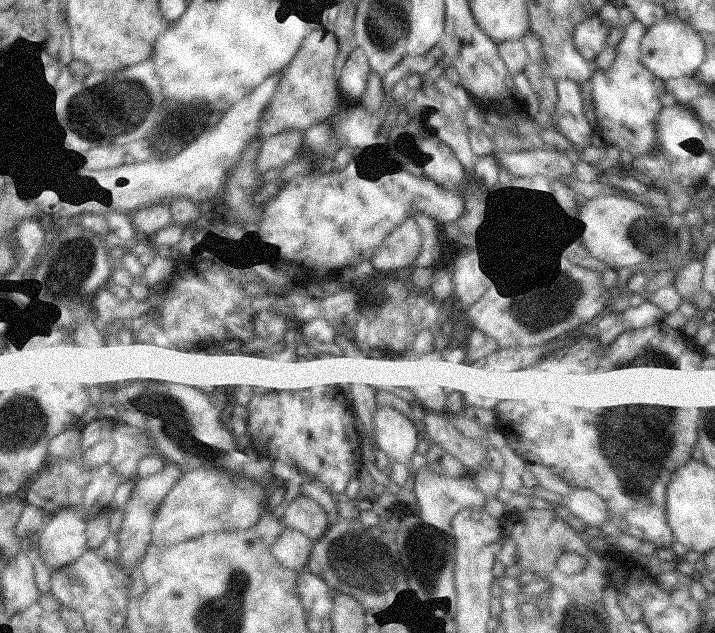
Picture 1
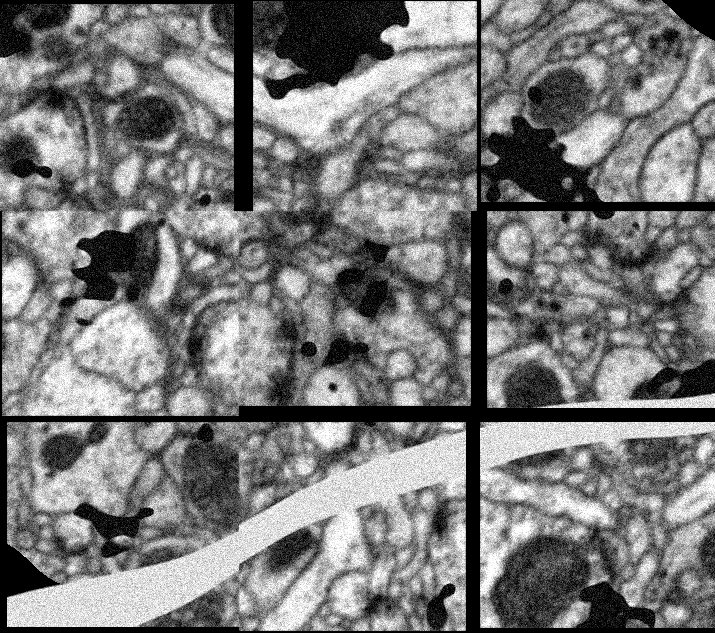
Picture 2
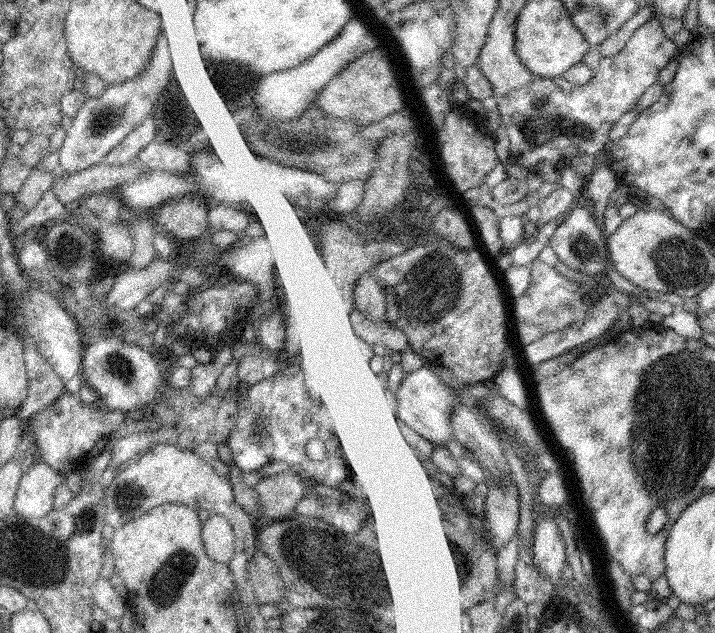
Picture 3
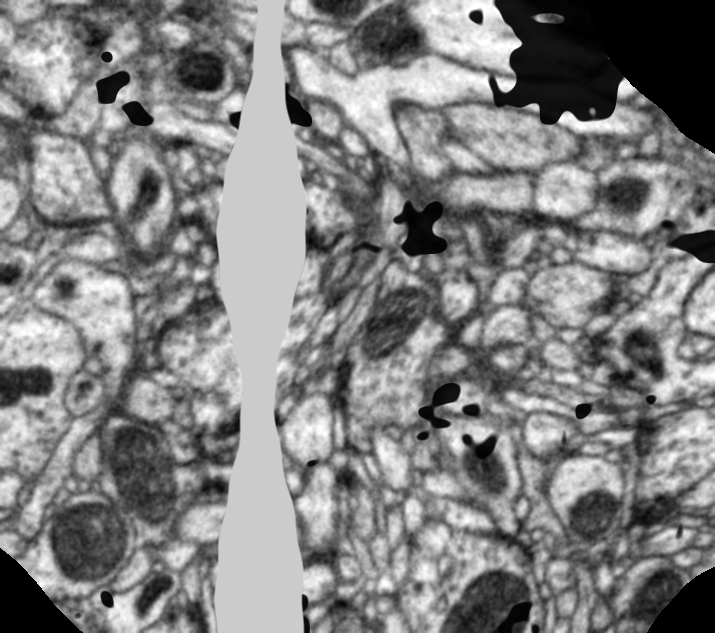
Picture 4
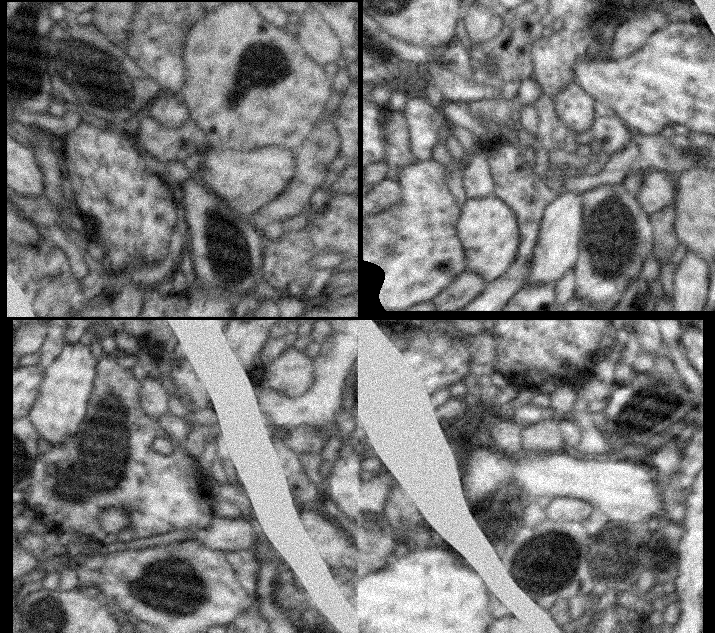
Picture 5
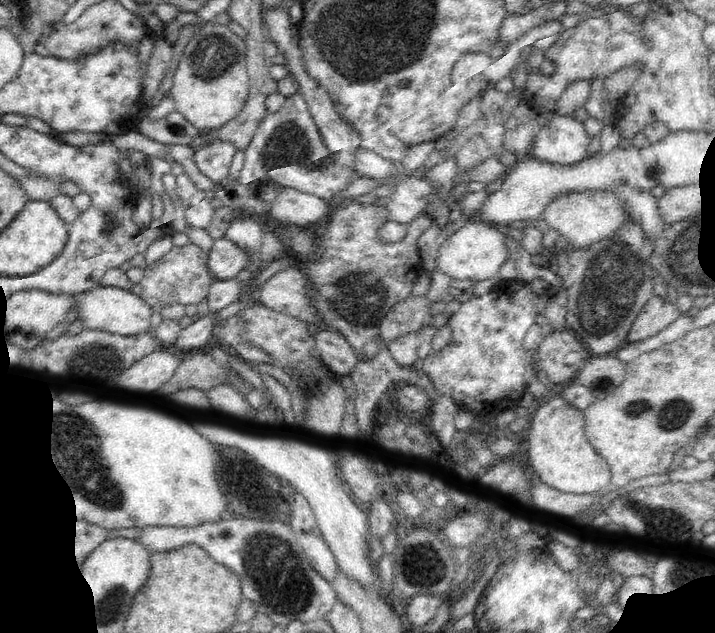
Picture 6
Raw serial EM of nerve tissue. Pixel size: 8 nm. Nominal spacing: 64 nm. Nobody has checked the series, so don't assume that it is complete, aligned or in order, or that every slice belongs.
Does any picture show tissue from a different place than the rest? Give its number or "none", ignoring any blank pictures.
none

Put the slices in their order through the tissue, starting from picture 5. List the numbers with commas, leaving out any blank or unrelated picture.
5, 1, 2, 6, 4, 3

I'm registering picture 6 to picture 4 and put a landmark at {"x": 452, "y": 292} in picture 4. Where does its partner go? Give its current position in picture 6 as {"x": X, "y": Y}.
{"x": 285, "y": 295}

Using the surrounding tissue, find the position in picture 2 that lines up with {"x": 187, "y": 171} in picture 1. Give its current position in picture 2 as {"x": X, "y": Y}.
{"x": 308, "y": 112}

